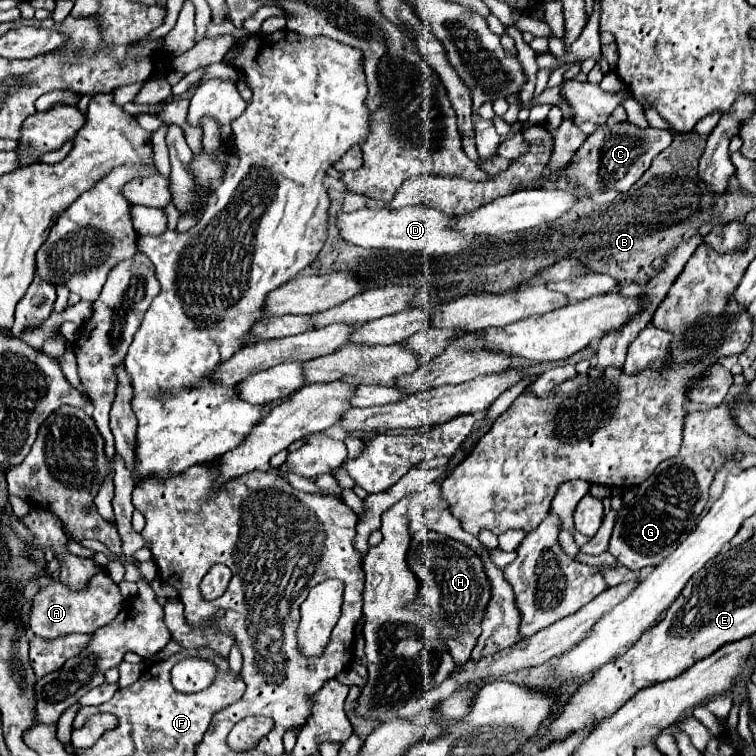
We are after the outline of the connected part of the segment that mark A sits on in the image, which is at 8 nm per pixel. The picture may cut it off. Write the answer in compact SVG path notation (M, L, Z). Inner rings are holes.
M106 573L94 575L88 589L84 589L80 593L72 593L66 585L50 581L34 597L30 629L34 631L34 635L48 639L48 641L70 635L70 633L94 633L96 629L108 625L120 613L122 605L124 605L124 597L122 597L118 585Z

